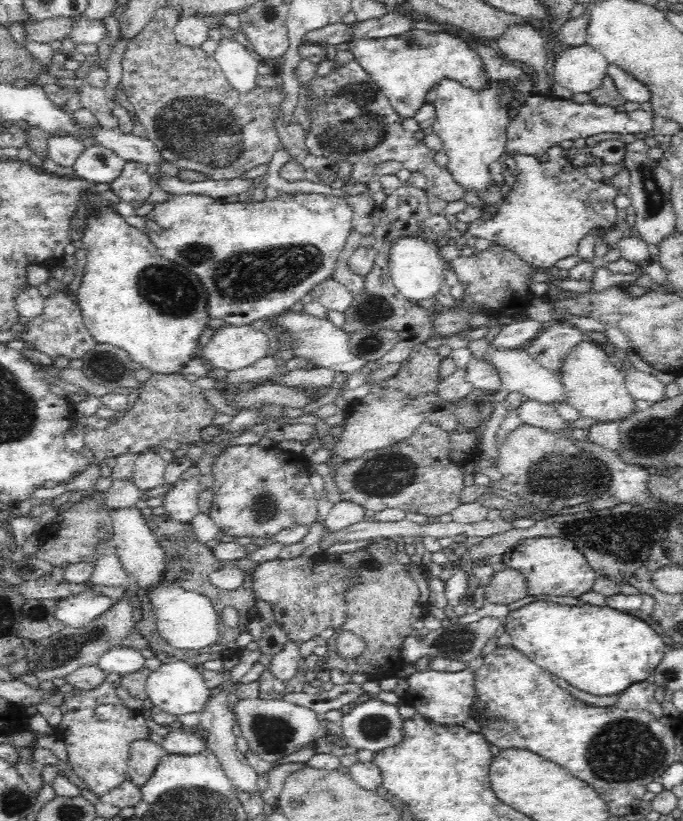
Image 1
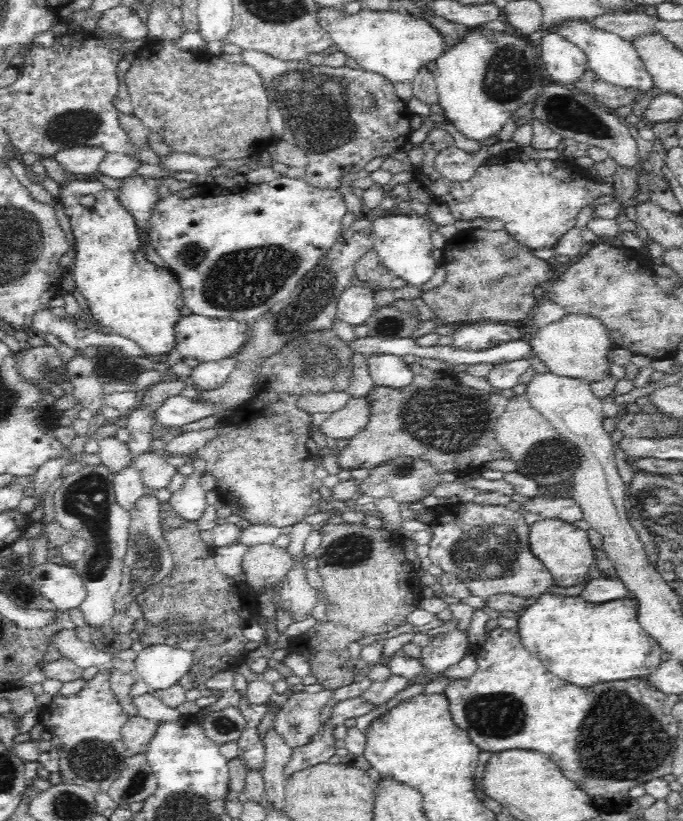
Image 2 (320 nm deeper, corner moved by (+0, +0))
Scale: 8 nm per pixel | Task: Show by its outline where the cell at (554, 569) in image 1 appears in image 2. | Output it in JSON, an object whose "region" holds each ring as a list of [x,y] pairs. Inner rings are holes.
{"region":[[[546,518],[529,526],[529,550],[540,566],[547,570],[552,584],[556,587],[572,588],[588,576],[590,565],[595,560],[596,549],[590,544],[588,533],[574,523]]]}

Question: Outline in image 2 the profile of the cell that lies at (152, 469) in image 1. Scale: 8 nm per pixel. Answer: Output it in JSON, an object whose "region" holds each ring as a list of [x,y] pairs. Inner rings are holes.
{"region":[[[152,450],[134,457],[133,467],[138,471],[142,482],[155,492],[166,488],[177,472],[177,468],[168,463],[166,454]]]}

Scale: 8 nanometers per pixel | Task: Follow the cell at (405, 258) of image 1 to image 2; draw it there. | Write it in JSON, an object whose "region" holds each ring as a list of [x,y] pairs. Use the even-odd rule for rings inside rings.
{"region":[[[394,211],[388,217],[372,215],[372,224],[373,249],[378,253],[382,264],[396,278],[410,286],[421,287],[436,274],[439,262],[432,257],[430,232],[433,225],[430,220],[412,212]]]}

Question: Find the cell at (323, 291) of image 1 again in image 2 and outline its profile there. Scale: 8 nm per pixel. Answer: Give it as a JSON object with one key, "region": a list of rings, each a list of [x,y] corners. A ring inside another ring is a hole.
{"region":[[[351,286],[340,296],[335,318],[353,327],[365,324],[376,306],[374,295],[370,288]]]}

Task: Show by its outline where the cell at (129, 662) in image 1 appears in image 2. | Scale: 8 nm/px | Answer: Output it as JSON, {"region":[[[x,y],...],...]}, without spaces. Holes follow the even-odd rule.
{"region":[[[62,630],[55,633],[50,646],[58,648],[65,659],[72,660],[82,670],[92,666],[110,670],[113,666],[114,655],[98,650],[90,642],[82,642],[77,638],[75,630]]]}

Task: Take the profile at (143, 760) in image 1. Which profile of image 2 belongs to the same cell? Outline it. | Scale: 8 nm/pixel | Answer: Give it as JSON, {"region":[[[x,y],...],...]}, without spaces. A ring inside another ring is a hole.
{"region":[[[139,715],[131,716],[122,728],[122,738],[129,754],[146,754],[160,723]]]}

